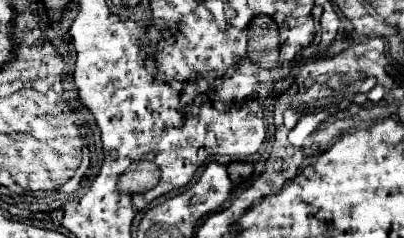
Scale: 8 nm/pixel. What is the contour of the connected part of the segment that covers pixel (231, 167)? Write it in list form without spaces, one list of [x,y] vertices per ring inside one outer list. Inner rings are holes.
[[[229,163],[227,173],[229,173],[229,179],[235,185],[239,185],[239,183],[245,183],[253,175],[253,165],[251,163]]]

